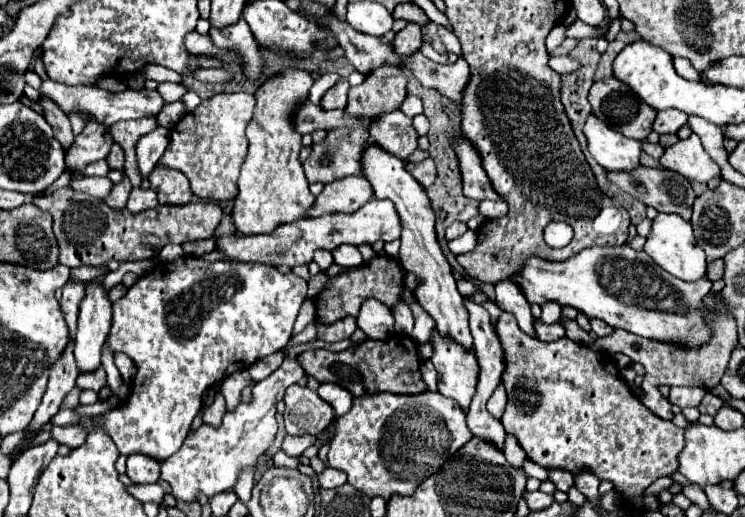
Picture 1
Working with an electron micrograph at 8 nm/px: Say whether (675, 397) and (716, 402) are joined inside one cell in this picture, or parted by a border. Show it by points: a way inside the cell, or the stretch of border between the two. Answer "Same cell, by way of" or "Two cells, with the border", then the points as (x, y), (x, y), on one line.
Two cells, with the border (698, 408), (700, 406), (700, 403), (702, 402), (702, 399), (706, 396), (707, 390)

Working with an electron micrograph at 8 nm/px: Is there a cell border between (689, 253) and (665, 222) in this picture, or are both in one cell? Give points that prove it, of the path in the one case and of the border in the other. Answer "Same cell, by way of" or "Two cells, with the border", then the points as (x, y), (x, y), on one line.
Same cell, by way of (680, 238)

